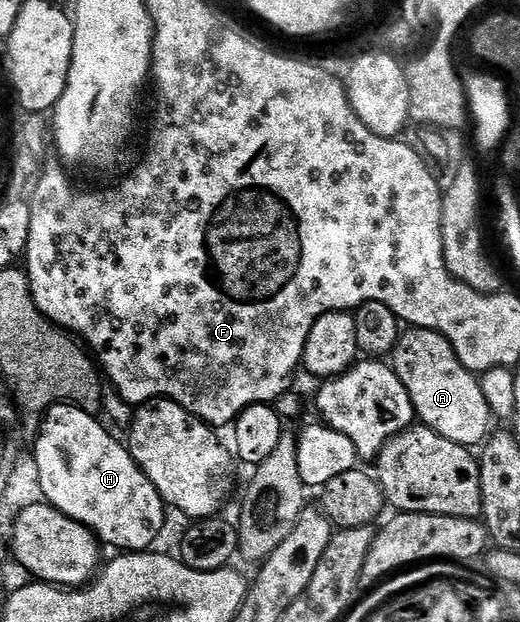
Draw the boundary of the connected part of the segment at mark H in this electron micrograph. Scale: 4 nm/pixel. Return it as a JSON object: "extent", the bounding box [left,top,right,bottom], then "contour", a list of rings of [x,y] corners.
{"extent":[34,405,167,551],"contour":[[[53,405],[36,434],[34,465],[38,468],[38,485],[47,502],[64,515],[76,519],[94,532],[103,546],[115,545],[118,551],[146,551],[159,540],[166,526],[167,504],[144,471],[132,459],[129,448],[122,445],[98,422],[93,413],[85,413],[74,405]]]}

